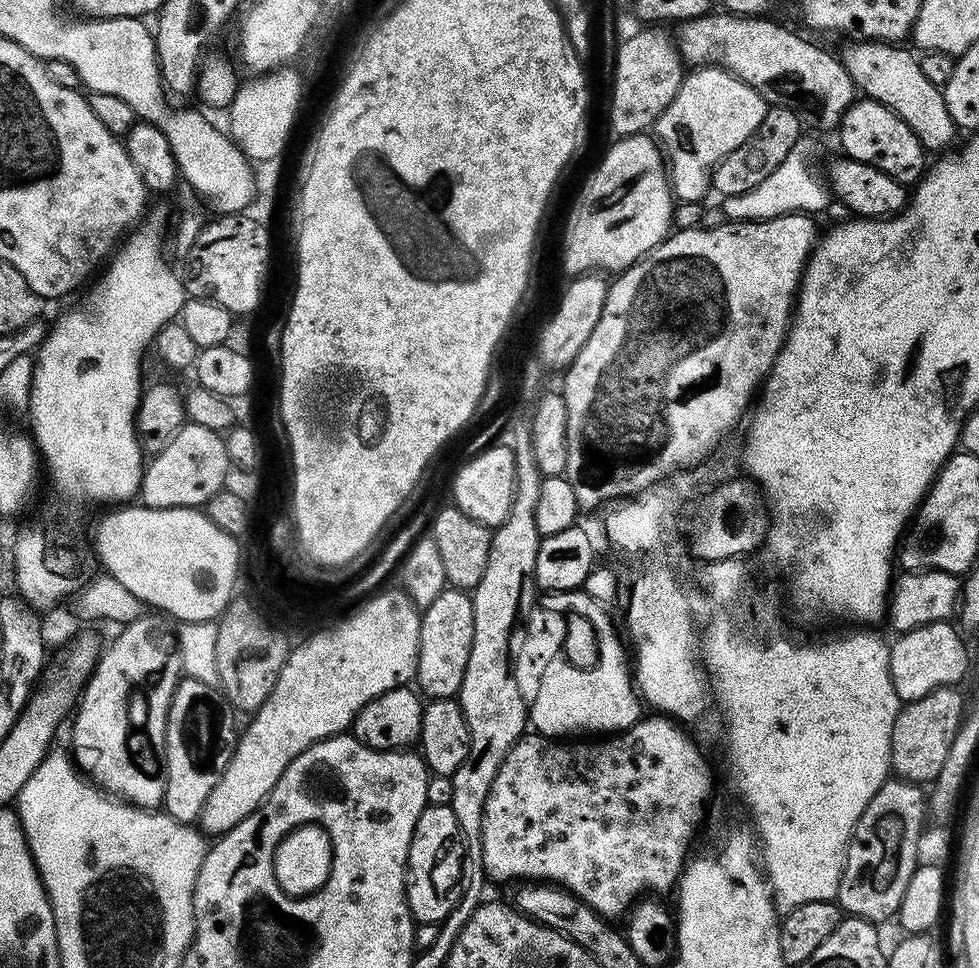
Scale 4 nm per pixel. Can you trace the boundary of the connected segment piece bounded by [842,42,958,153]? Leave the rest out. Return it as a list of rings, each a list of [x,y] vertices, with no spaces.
[[[867,42],[848,48],[842,55],[842,63],[855,87],[867,99],[878,104],[887,104],[893,112],[914,130],[914,134],[929,153],[939,153],[958,135],[958,129],[952,123],[946,110],[943,91],[926,74],[922,74],[919,59],[911,56],[906,49],[892,42]]]

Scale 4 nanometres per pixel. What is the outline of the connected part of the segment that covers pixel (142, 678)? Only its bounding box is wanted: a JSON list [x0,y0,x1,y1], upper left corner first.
[70,614,182,810]

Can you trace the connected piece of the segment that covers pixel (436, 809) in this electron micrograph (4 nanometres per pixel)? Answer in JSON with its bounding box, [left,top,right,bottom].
[408,804,464,924]

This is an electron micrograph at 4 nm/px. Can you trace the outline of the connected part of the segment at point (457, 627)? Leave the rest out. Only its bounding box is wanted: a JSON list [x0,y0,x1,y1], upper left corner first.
[414,586,474,698]

